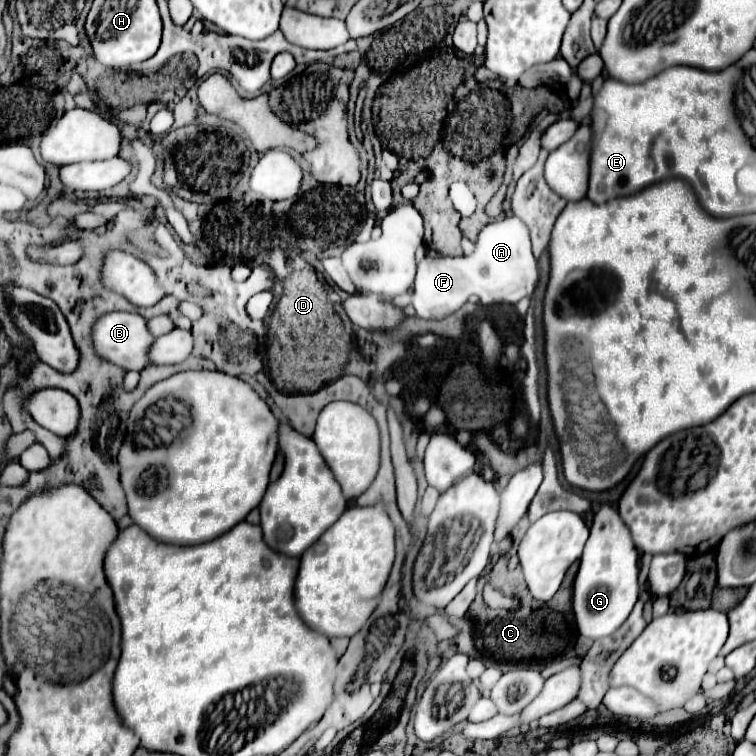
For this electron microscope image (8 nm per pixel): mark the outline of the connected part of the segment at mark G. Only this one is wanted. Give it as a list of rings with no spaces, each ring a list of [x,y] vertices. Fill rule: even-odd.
[[[603,504],[593,518],[591,536],[585,544],[581,566],[573,586],[573,612],[577,628],[587,638],[603,638],[613,634],[633,610],[639,596],[639,554],[631,542],[629,528],[621,522],[619,512]]]

